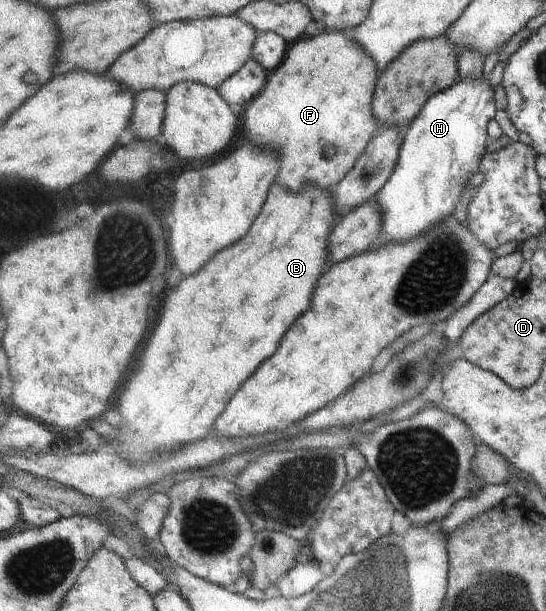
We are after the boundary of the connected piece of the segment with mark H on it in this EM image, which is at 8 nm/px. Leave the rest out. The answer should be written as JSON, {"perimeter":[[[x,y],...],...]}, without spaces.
{"perimeter":[[[487,75],[477,79],[465,78],[456,82],[453,87],[436,93],[425,104],[424,111],[403,132],[400,156],[391,174],[390,180],[383,189],[373,197],[382,207],[382,232],[387,241],[408,242],[423,236],[431,228],[441,223],[441,220],[455,213],[455,205],[459,203],[461,193],[469,179],[477,173],[480,161],[485,151],[485,127],[489,119],[493,119],[493,91],[487,85]]]}

